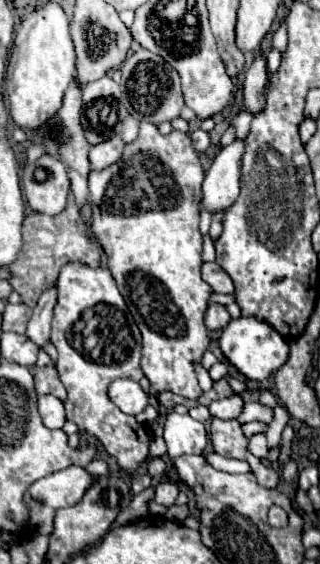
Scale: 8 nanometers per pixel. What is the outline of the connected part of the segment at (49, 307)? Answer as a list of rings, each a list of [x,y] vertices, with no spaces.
[[[50,288],[40,296],[38,304],[34,306],[34,314],[28,322],[26,336],[38,348],[44,348],[46,344],[50,344],[50,322],[52,322],[54,304],[56,304],[56,288]]]

